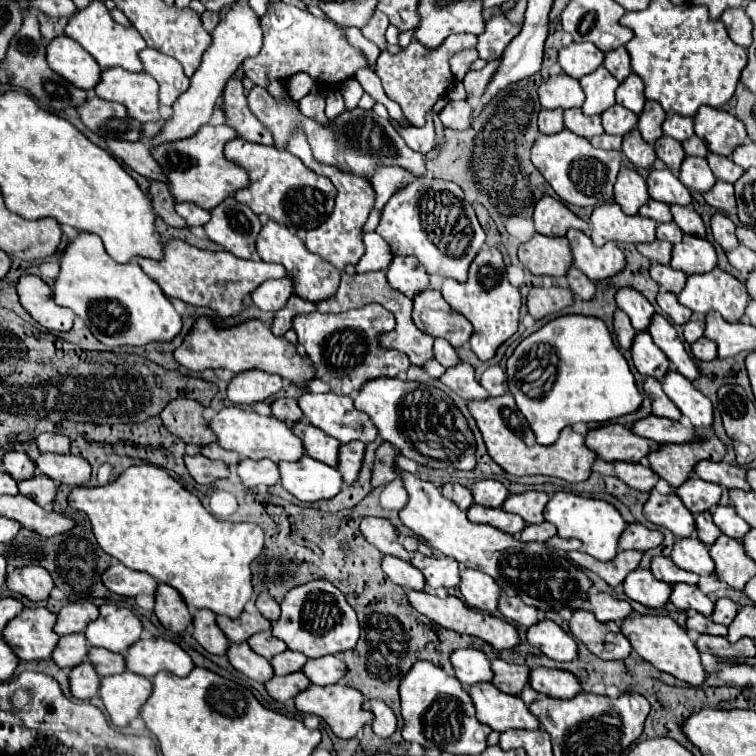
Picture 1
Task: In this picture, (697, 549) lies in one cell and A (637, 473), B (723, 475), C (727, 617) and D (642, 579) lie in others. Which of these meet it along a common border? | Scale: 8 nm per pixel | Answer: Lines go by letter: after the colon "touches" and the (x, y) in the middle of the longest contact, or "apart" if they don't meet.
A: apart
B: apart
C: apart
D: apart

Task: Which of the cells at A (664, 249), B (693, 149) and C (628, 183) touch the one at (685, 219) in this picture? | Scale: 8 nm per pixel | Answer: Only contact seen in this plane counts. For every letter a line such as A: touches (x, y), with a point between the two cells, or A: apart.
A: apart
B: apart
C: apart

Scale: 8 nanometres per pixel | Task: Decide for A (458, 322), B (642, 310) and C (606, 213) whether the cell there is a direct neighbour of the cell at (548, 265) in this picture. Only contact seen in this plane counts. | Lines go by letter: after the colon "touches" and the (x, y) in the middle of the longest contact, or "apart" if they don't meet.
A: apart
B: apart
C: apart

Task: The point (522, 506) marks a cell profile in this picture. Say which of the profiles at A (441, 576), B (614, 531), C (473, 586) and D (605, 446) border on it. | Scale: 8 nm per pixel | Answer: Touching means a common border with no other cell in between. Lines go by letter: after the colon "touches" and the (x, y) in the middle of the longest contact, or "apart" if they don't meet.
A: apart
B: touches (544, 508)
C: apart
D: apart

